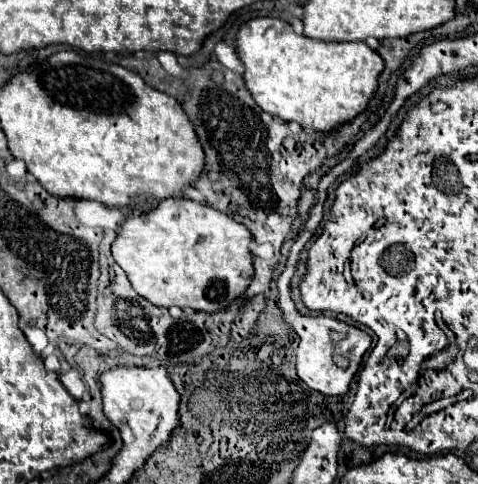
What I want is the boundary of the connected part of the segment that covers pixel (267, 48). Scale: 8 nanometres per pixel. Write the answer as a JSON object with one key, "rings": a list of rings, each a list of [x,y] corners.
{"rings":[[[256,17],[240,25],[236,33],[236,53],[244,65],[244,85],[258,103],[258,107],[270,115],[278,115],[284,121],[296,121],[310,131],[332,131],[340,123],[354,119],[362,113],[378,87],[378,75],[382,73],[382,59],[366,43],[330,43],[316,41],[292,31],[290,23],[276,17]]]}

